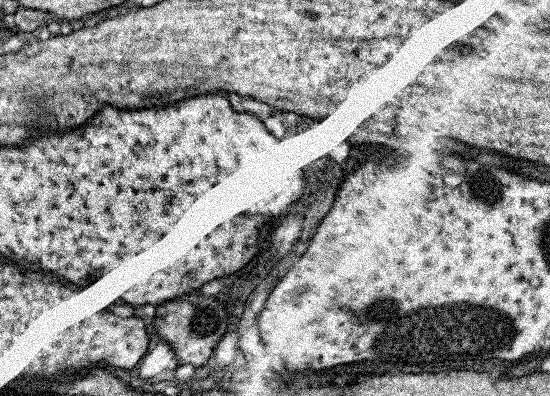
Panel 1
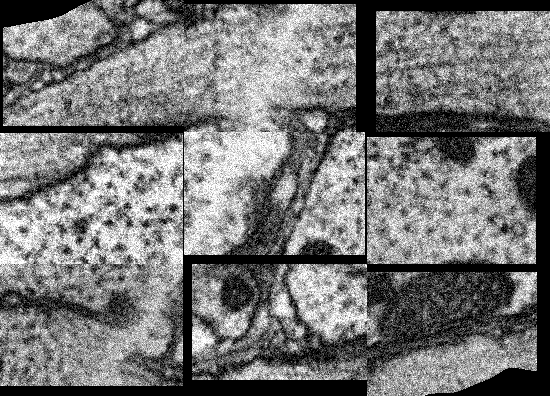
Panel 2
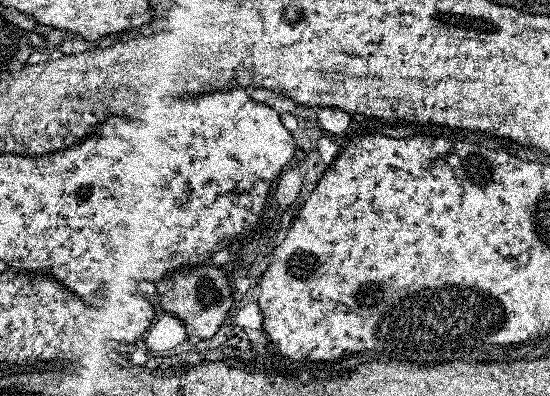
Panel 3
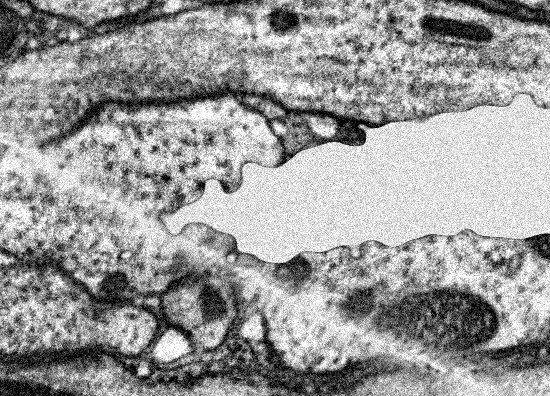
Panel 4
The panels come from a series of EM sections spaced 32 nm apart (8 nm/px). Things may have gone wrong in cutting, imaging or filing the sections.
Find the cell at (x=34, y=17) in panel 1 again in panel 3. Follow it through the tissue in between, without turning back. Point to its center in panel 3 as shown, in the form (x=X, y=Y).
(x=43, y=38)

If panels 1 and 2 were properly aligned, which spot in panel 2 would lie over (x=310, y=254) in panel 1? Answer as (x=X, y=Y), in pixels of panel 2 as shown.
(x=307, y=210)

